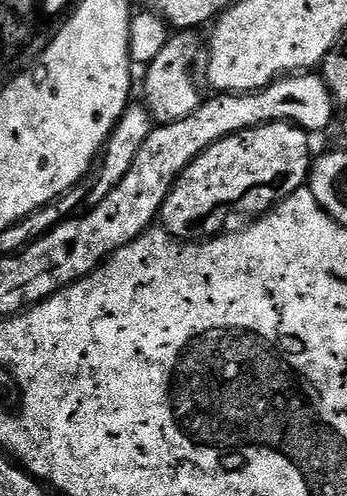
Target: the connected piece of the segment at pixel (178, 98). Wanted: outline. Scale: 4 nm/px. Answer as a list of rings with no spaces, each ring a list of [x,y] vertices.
[[[182,30],[173,33],[169,37],[166,48],[154,56],[154,60],[149,62],[144,74],[144,100],[143,105],[147,107],[153,123],[165,126],[174,124],[178,120],[186,120],[196,109],[200,107],[202,95],[196,87],[196,78],[192,75],[192,65],[196,62],[196,57],[202,54],[201,35],[191,30]]]

